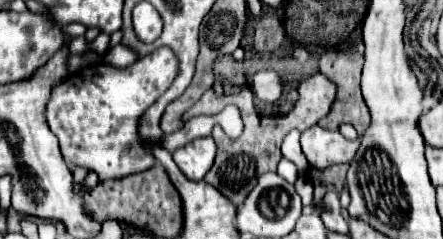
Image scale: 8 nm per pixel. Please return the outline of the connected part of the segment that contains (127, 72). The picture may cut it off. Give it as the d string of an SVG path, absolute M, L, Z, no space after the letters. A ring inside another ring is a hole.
M162 47L162 49L156 49L152 55L138 59L130 67L112 67L106 63L100 63L94 67L86 67L84 71L78 71L70 75L66 81L62 81L60 85L56 85L46 107L46 119L48 119L48 127L60 139L60 151L64 159L72 165L94 169L100 181L112 179L112 177L124 177L124 175L138 173L152 167L154 159L146 153L146 149L140 147L136 137L136 125L140 115L156 101L156 97L160 97L170 87L170 83L176 77L176 67L178 67L178 61L174 53Z

